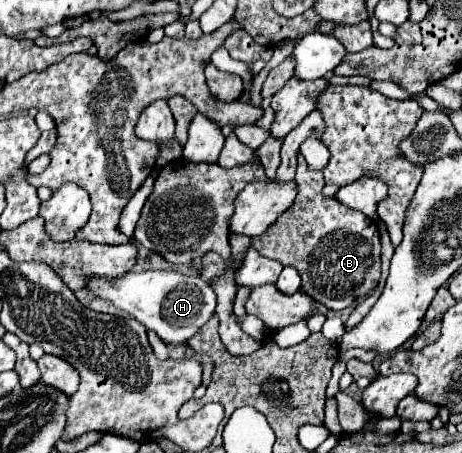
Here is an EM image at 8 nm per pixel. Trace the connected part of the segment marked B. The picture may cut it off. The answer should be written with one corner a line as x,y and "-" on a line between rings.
298,153
298,171
296,171
296,189
298,195
294,199
294,205
260,237
254,237
250,241
250,247
254,247
262,257
270,257
280,261
282,265
294,267
298,273
308,271
310,267
310,283
308,289
314,301
326,305
330,311
346,309
352,301
358,297
374,291
380,279
380,235
378,227
372,219
366,215
338,203
334,197
322,195
322,187
326,185
322,171
310,171
306,159
302,153

